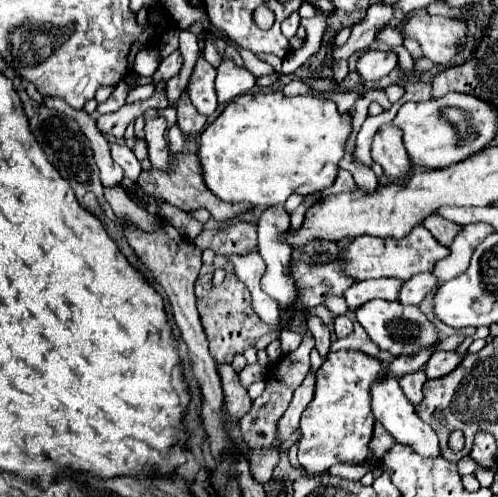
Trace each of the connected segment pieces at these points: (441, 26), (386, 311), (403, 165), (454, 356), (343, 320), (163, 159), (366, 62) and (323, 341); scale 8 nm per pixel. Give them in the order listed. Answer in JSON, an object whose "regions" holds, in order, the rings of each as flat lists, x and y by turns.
{"regions":[[[422,13,412,15,404,23,402,33,406,37,414,37,420,43,426,59,448,65,466,43,468,25,462,19,446,19]],[[376,299,376,301,368,301,364,305,360,305,360,309,354,311,358,323,366,329,368,337,384,351,392,353,394,357,402,355,402,353,414,353,422,347,428,347,432,343,436,343,438,339,438,329,432,325,432,321,414,305,402,305,398,301,384,301,384,299]],[[382,125,372,141,372,159,384,167,384,175,392,181,410,171,408,153,402,143,402,133,396,125]],[[438,351,430,357,430,361,426,363,426,375,428,379,438,379,448,375,450,371,454,371,460,361,466,357,466,353,458,353,458,351]],[[338,315,334,323,336,323,334,331,336,331,338,337,346,337,352,331,352,319,348,315]],[[162,115,146,121,144,133,146,133,146,145,148,145,148,159,156,169,168,167,168,145,164,139,164,131,166,131,166,119]],[[368,51,358,59,358,73,368,81,378,81,386,77,398,65,398,55,394,51]],[[308,317,308,331,314,335,316,339,316,349,322,355,322,359,328,357,330,353,330,331,328,327,322,323,322,319,318,317]]]}

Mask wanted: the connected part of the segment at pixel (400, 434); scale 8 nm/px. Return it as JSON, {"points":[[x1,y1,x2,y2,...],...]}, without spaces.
{"points":[[386,375,380,381,376,381,376,385,372,385,372,411,374,411,376,421,380,421,386,427,386,431,396,439,396,443,408,445,420,457,438,457,440,455,438,435,428,427,428,423,424,423,414,413,414,405,404,397,404,393,400,391,400,385,394,377]]}

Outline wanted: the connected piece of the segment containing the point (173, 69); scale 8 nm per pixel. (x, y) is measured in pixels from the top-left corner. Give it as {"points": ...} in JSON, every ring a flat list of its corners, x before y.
{"points":[[176,49,170,57,162,59,162,63,160,63,158,71,152,75,152,81,154,81,154,83,158,83,160,79,170,79,170,77,178,75,180,67,182,67,182,55,180,55,180,51]]}

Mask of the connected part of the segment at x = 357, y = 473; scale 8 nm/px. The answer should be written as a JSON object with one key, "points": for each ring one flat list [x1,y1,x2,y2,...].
{"points":[[334,465,330,473,334,477,342,477,348,481,360,481,368,473,368,469,364,465]]}

